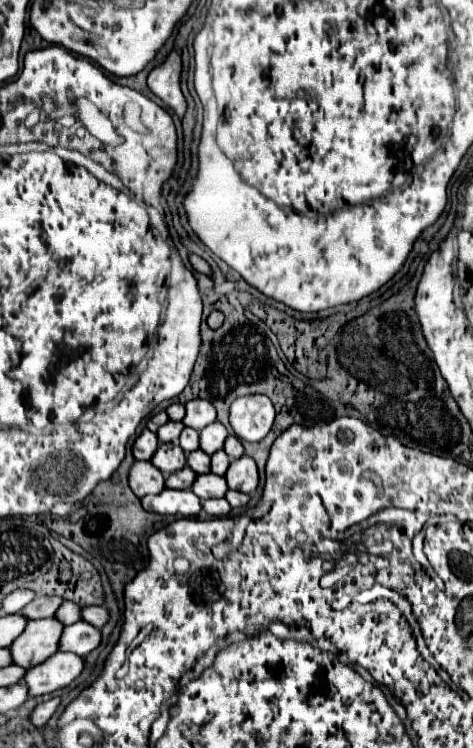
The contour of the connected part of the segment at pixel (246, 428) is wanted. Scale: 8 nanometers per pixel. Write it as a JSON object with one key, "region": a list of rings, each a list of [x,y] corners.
{"region":[[[241,396],[231,404],[229,422],[241,440],[259,442],[275,422],[275,408],[267,396]]]}

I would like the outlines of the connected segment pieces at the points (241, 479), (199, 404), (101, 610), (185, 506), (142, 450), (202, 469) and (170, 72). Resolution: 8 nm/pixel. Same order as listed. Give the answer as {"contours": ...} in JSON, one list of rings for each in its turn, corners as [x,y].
{"contours":[[[[243,456],[235,462],[231,462],[225,478],[227,478],[227,484],[231,490],[253,492],[259,486],[259,472],[257,472],[255,460],[249,456]]],[[[195,398],[195,400],[187,402],[185,408],[187,408],[187,416],[183,418],[183,424],[189,426],[189,428],[201,430],[201,428],[205,428],[205,426],[209,426],[211,422],[217,420],[215,406],[209,400]]],[[[85,606],[83,608],[83,620],[93,624],[95,628],[103,628],[109,620],[109,610],[105,606]]],[[[163,490],[157,496],[141,498],[141,504],[147,512],[169,514],[169,516],[185,516],[195,518],[201,512],[201,500],[191,490]]],[[[143,430],[141,436],[135,440],[135,446],[133,446],[133,456],[135,460],[151,460],[155,450],[159,446],[159,440],[157,440],[157,434],[151,432],[151,430]]],[[[195,450],[189,454],[187,464],[191,470],[195,470],[197,474],[207,474],[211,472],[211,456],[207,456],[203,450]]],[[[171,52],[165,64],[153,68],[147,78],[151,92],[159,96],[167,106],[171,106],[179,118],[183,118],[187,110],[187,102],[181,92],[181,68],[181,54]]]]}

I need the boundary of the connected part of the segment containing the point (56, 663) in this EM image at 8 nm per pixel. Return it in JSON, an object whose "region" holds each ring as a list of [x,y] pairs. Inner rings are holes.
{"region":[[[67,652],[53,654],[43,664],[27,670],[23,680],[29,686],[29,696],[51,694],[63,686],[69,686],[83,672],[83,666],[85,660],[81,656]]]}

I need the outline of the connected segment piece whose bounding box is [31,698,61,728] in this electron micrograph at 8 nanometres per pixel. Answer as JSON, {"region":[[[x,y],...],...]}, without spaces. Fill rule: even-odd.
{"region":[[[53,698],[53,700],[49,700],[49,702],[43,702],[43,704],[39,704],[35,710],[33,710],[33,714],[31,714],[31,722],[35,724],[35,726],[45,726],[47,722],[49,722],[49,718],[55,714],[55,710],[59,708],[59,704],[61,704],[61,698]]]}

